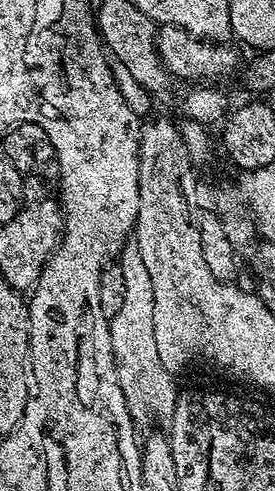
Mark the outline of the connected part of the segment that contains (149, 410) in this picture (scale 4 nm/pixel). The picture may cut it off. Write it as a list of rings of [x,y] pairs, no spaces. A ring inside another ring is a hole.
[[[135,243],[126,244],[119,254],[119,264],[123,271],[123,307],[119,307],[119,315],[109,318],[109,334],[113,358],[117,364],[119,387],[125,396],[131,419],[138,425],[153,425],[156,421],[168,422],[177,406],[179,386],[176,385],[174,374],[163,367],[163,359],[159,359],[159,350],[155,347],[155,291],[151,288],[151,274],[143,263],[143,255]]]

